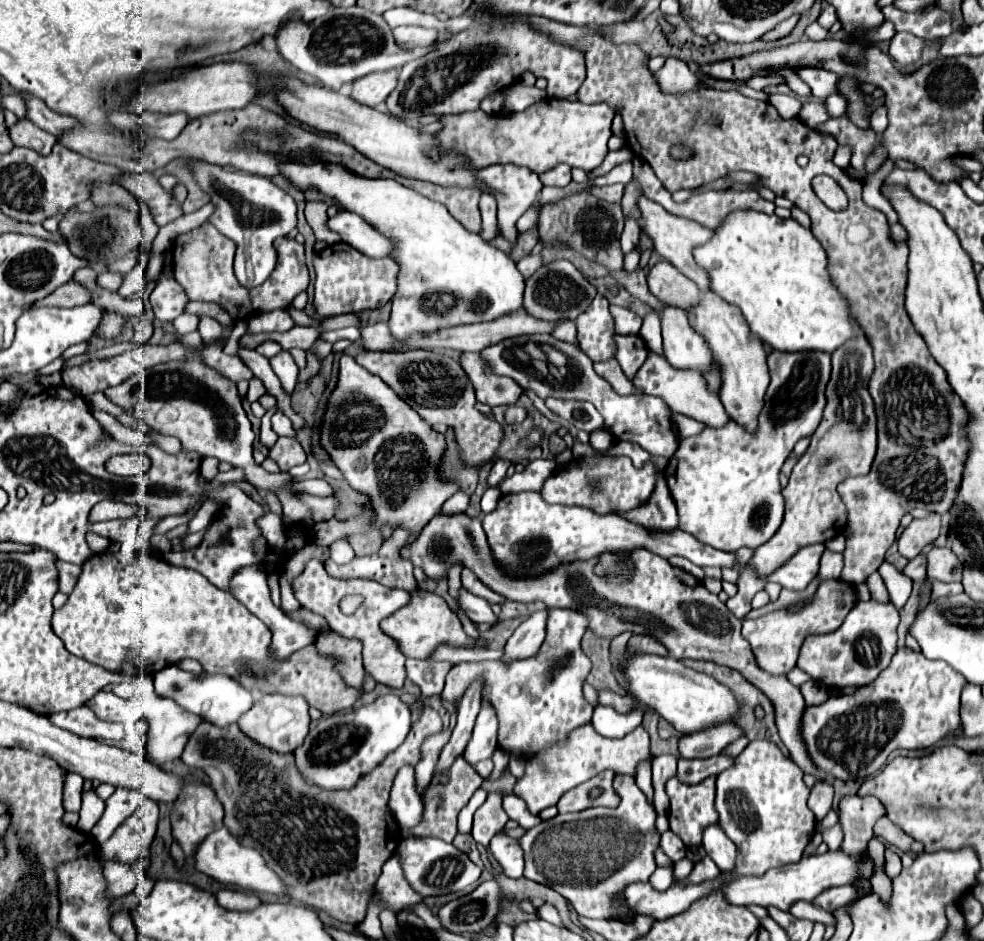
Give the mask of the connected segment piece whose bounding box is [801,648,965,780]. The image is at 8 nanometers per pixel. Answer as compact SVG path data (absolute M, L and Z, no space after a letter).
M899 648L891 664L881 672L881 676L859 688L855 694L843 694L825 700L825 704L807 706L801 716L801 738L809 748L809 758L817 768L821 768L829 778L837 780L857 780L867 778L883 768L887 756L895 748L929 748L949 736L959 728L959 694L963 690L965 678L949 668L945 662L925 660L923 654L915 654L909 648Z

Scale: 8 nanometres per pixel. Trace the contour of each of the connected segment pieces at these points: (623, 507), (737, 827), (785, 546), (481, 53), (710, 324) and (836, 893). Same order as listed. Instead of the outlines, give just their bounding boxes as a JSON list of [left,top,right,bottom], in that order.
[[539,456,663,514],[715,740,815,878],[729,334,877,618],[385,22,585,120],[689,292,769,432],[813,886,873,912]]

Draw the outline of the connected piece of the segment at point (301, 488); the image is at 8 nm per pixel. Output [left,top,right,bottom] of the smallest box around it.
[293,480,335,496]

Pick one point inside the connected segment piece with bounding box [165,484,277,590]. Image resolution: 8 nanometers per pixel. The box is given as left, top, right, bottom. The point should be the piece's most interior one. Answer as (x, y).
(226, 547)

